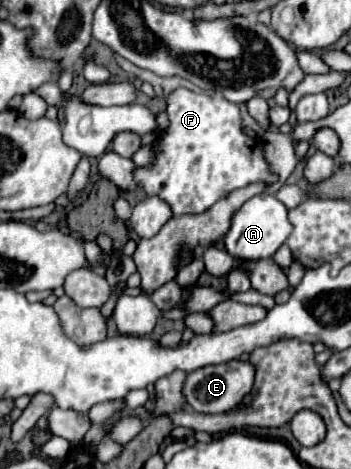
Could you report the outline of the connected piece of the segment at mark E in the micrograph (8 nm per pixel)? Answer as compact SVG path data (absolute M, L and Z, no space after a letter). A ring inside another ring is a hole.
M227 361L221 365L207 365L201 369L195 369L185 379L185 399L197 413L225 413L239 405L239 401L253 389L255 379L255 367L249 361Z

